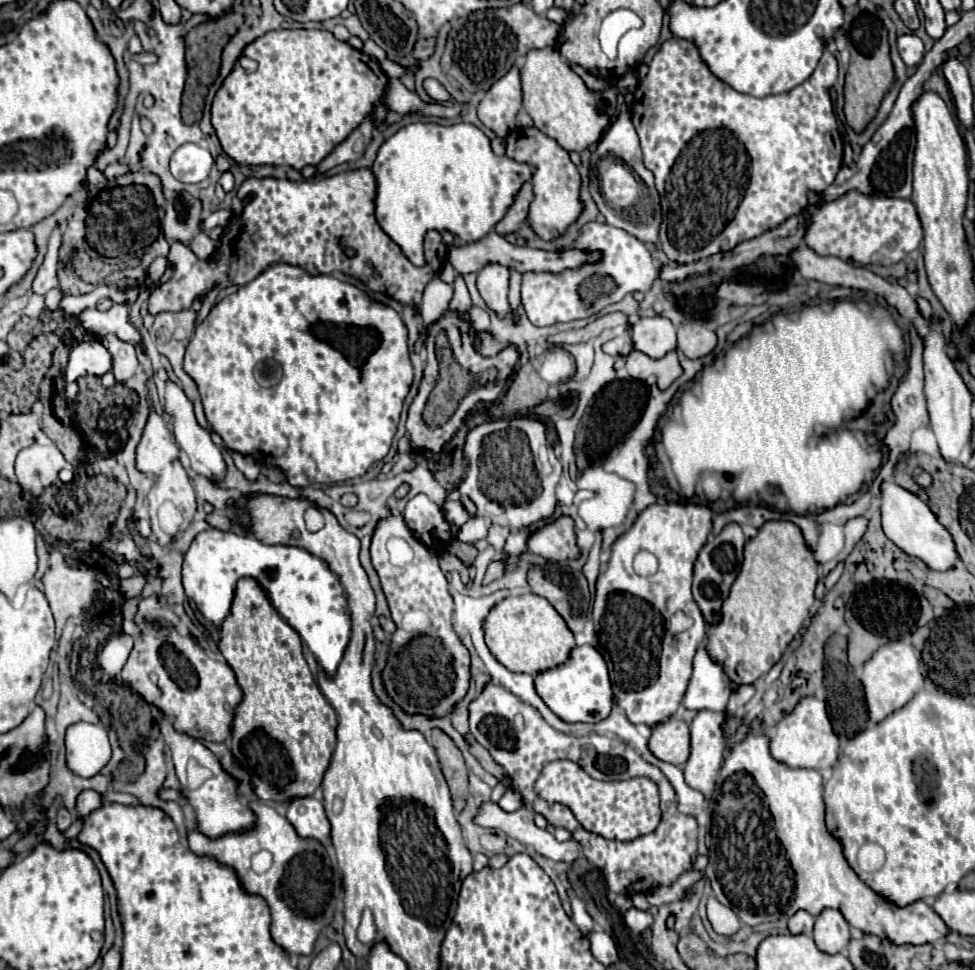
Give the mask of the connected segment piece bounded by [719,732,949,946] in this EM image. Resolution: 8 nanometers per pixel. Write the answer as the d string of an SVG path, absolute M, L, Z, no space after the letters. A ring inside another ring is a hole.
M749 732L747 738L733 748L719 772L719 778L735 774L735 770L745 770L747 774L751 774L751 778L755 778L755 786L759 786L759 790L763 792L767 810L771 810L771 826L775 826L775 838L779 838L779 846L783 846L787 862L791 862L791 872L795 874L795 898L791 898L787 914L807 910L811 916L819 916L825 908L835 908L845 916L849 926L859 928L863 934L887 938L897 946L919 946L947 938L949 928L923 900L913 902L905 908L897 908L895 904L889 904L881 896L877 896L849 868L839 840L833 838L825 826L825 802L819 772L807 768L789 768L777 762L769 754L769 740L763 734L755 732Z

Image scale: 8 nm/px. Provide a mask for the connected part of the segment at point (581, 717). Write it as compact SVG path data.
M577 646L569 660L535 676L535 690L541 700L565 722L599 722L609 716L613 706L613 692L603 656L593 646Z

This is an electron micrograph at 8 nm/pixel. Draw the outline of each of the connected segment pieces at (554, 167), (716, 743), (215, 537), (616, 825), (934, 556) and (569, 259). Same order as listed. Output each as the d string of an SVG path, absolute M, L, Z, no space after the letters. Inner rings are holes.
M515 128L507 136L507 156L515 158L517 162L529 162L537 166L537 172L531 178L535 198L531 202L527 222L543 240L557 238L571 222L577 220L579 212L583 210L583 204L579 200L581 178L577 166L569 160L569 154L553 138L545 136L537 128Z
M739 686L739 688L733 690L731 700L729 700L729 704L727 704L727 708L725 708L723 712L715 714L715 712L709 712L709 710L701 710L701 712L693 718L693 722L691 722L691 726L689 726L689 730L691 730L691 754L689 754L689 760L685 762L685 770L683 770L683 772L685 772L685 782L687 782L691 788L703 792L707 798L711 796L713 782L715 782L715 776L717 776L717 770L719 770L719 764L721 764L721 754L723 754L723 748L725 748L723 724L727 722L727 718L729 718L733 712L737 712L739 708L743 708L743 704L745 704L753 694L755 694L755 688L753 688L753 686Z
M209 528L193 540L183 562L185 594L215 628L221 628L223 618L231 614L235 586L241 578L255 578L259 582L275 610L301 636L319 668L333 678L351 640L347 594L339 576L321 558L309 554L307 550L293 546L269 546L251 534Z
M549 762L535 780L535 792L547 802L565 804L579 824L593 834L609 840L635 840L659 826L659 792L649 778L631 778L627 782L601 782L583 772L575 762Z
M891 480L881 482L881 500L883 500L881 504L883 530L893 544L897 544L909 556L927 562L927 566L933 570L949 570L953 564L957 564L955 544L949 532L937 522L933 512L927 508L927 504L923 504L915 494L907 492L905 488L897 486Z
M489 232L485 238L481 238L479 242L473 244L453 244L449 248L449 262L453 264L455 272L459 274L469 274L469 272L479 272L485 264L495 262L495 264L503 264L507 268L515 268L517 272L561 272L565 268L577 268L583 262L589 260L597 260L599 254L585 254L579 250L567 250L567 252L545 252L545 250L535 250L535 248L521 248L521 246L513 246L509 244L503 236L499 236L497 232Z

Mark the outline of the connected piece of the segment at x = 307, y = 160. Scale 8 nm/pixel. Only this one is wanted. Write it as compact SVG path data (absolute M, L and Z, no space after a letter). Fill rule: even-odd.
M273 30L257 38L243 52L251 56L259 66L255 72L247 72L237 66L231 76L217 90L211 120L221 142L223 152L240 165L261 166L289 164L297 170L319 164L339 142L343 142L359 122L375 112L377 122L383 120L383 94L385 78L377 60L351 48L347 42L339 42L329 30Z

